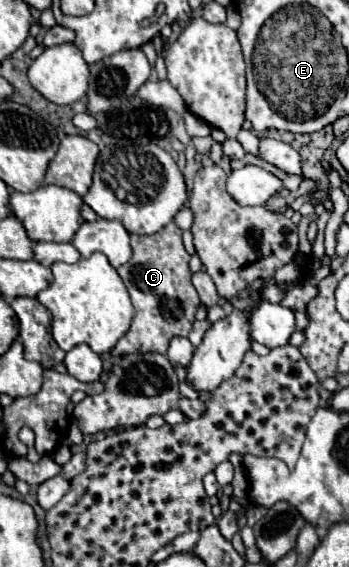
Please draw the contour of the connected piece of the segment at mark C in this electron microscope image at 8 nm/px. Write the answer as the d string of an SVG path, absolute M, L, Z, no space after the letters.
M175 222L167 224L163 230L151 236L131 236L133 258L123 264L117 272L125 282L133 308L135 318L129 332L117 342L113 348L115 356L135 354L135 352L159 352L165 354L169 340L173 336L187 336L193 322L195 312L199 306L199 296L195 286L191 284L191 270L189 270L189 254L183 248L181 230Z

